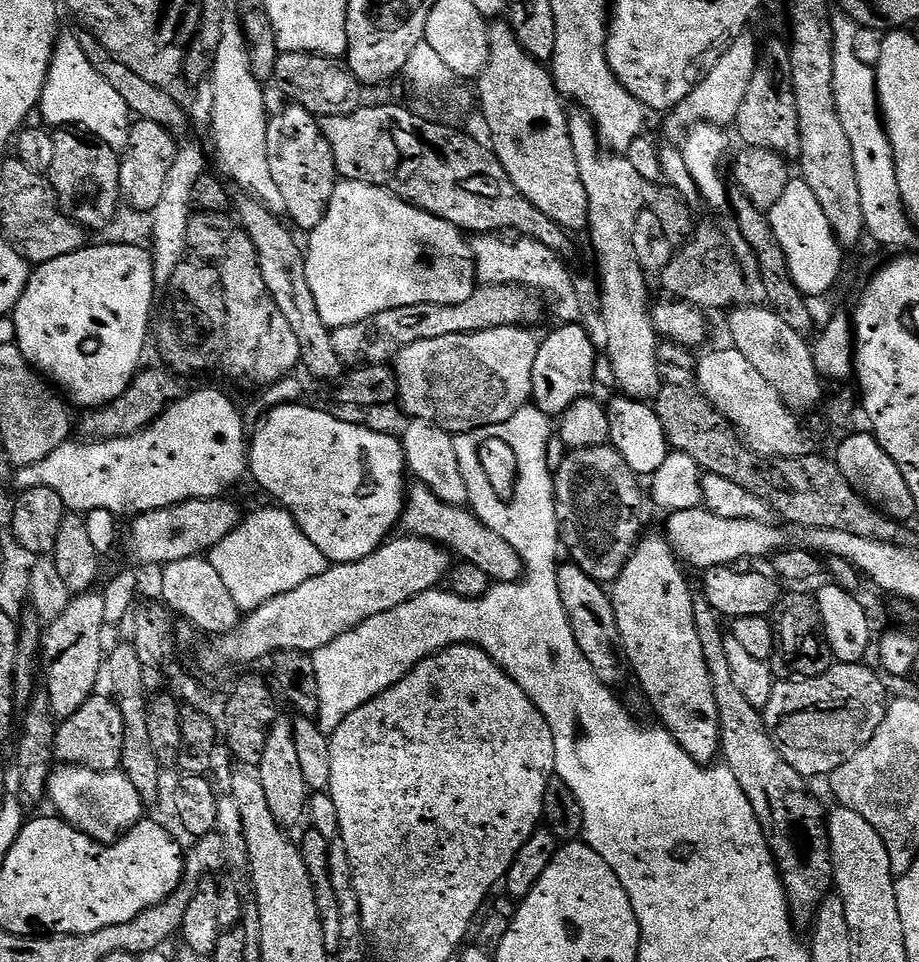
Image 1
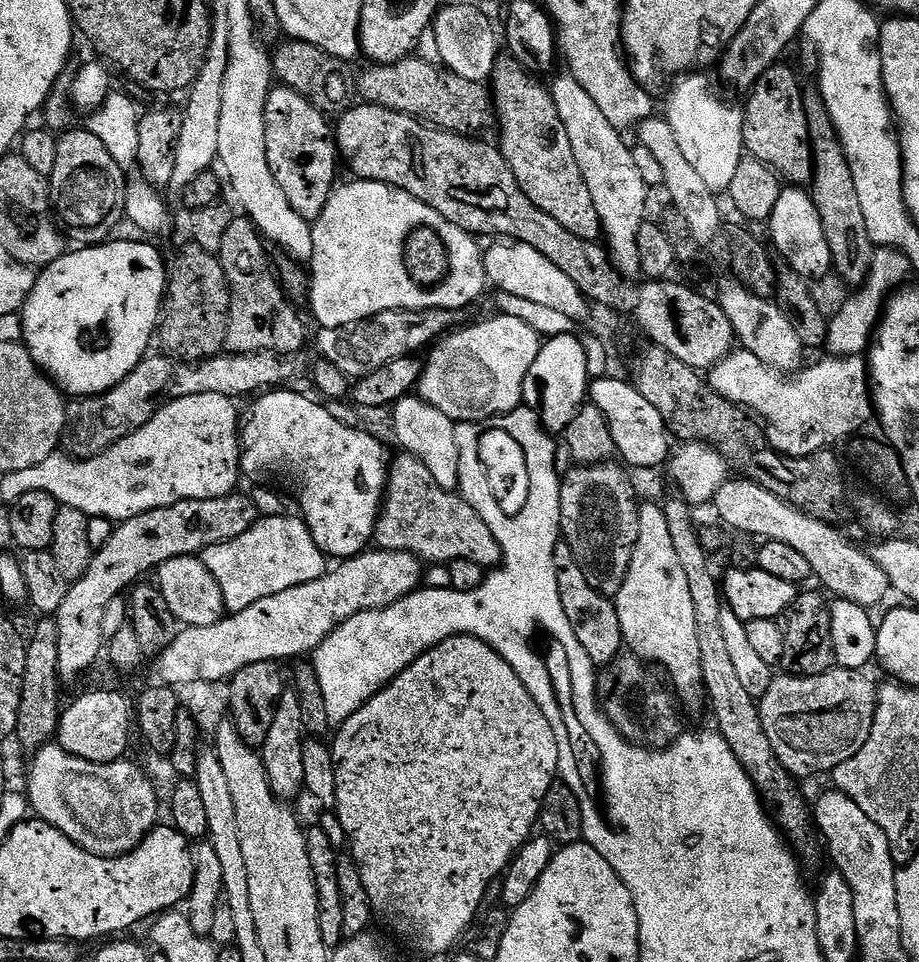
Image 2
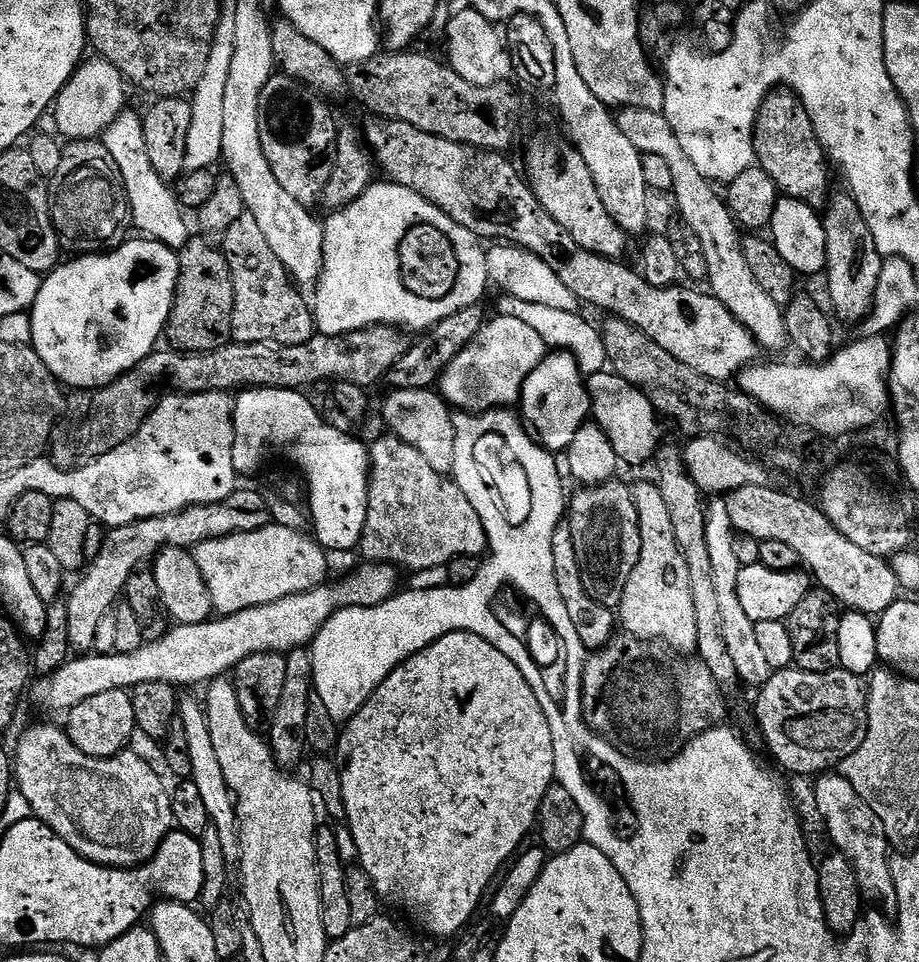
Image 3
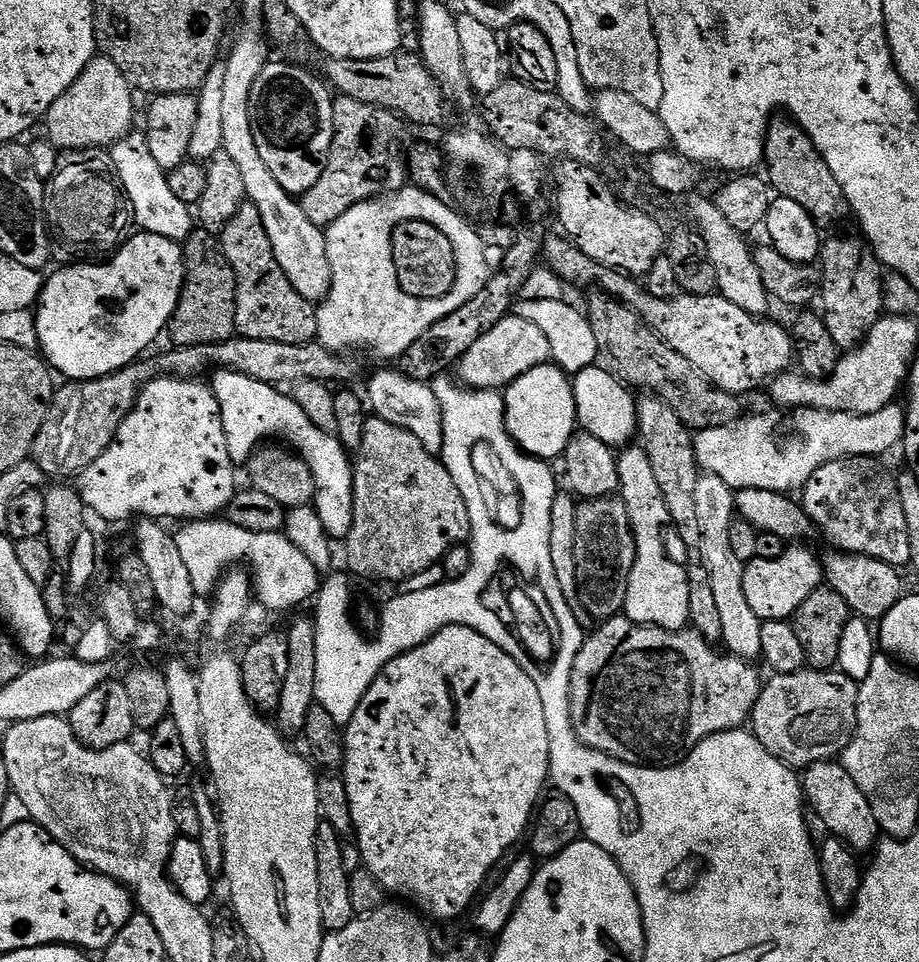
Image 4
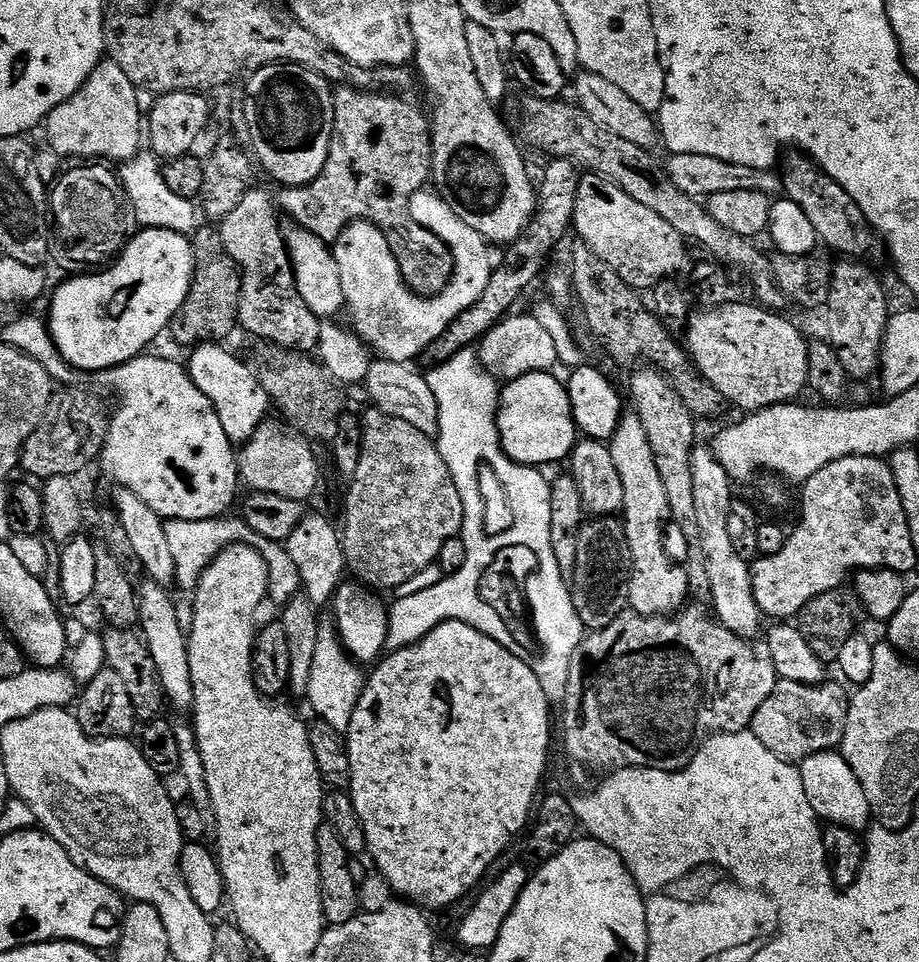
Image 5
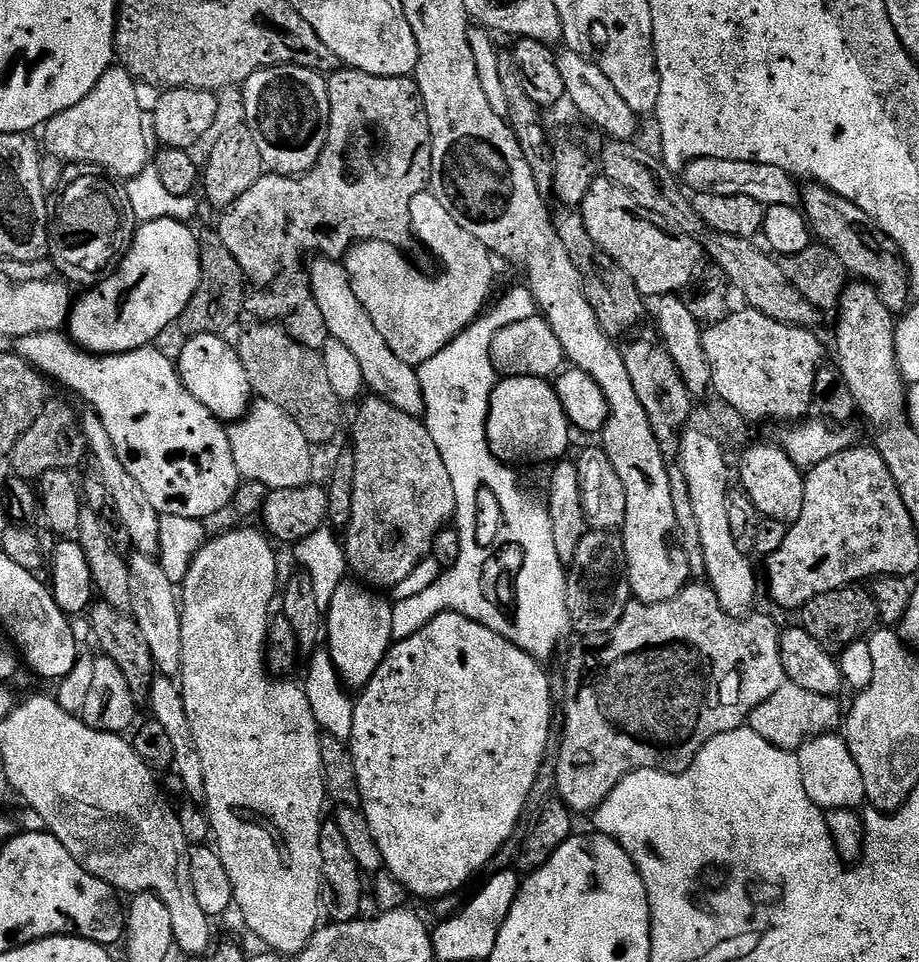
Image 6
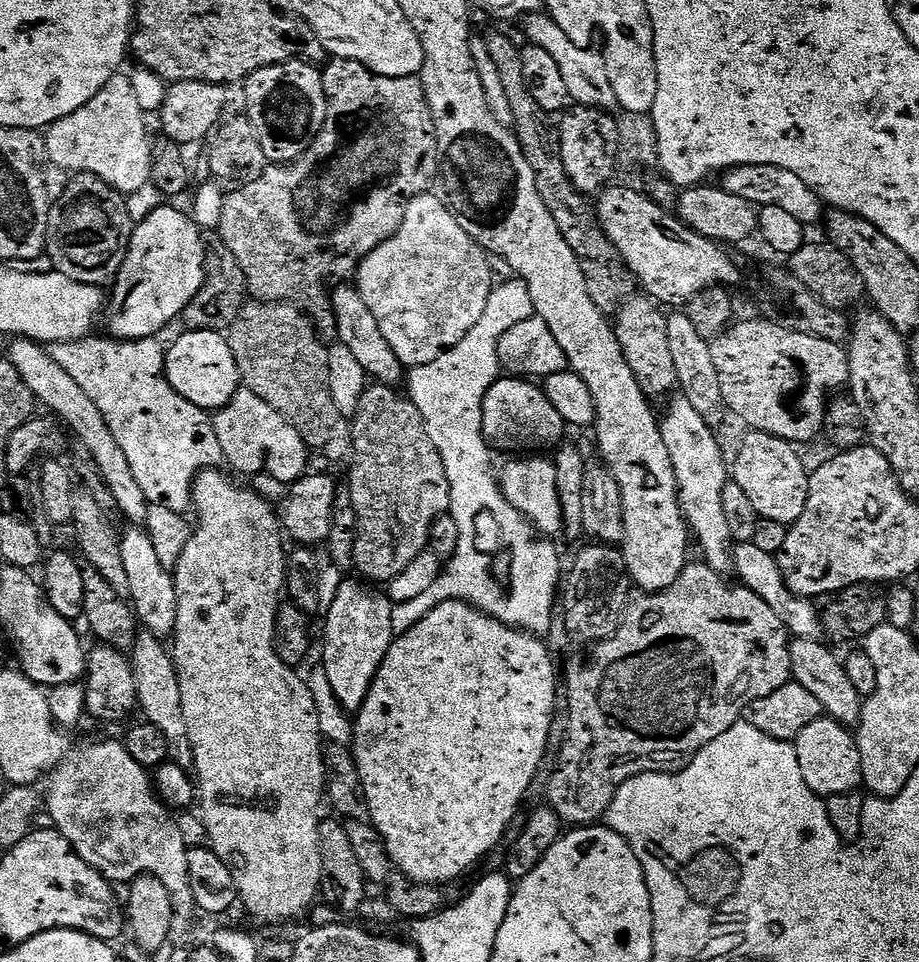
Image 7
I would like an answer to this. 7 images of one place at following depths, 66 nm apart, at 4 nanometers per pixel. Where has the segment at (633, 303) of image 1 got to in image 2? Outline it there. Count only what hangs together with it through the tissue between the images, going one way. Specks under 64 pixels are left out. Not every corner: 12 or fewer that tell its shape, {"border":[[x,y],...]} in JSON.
{"border":[[572,75],[550,84],[608,259],[639,277],[650,187]]}

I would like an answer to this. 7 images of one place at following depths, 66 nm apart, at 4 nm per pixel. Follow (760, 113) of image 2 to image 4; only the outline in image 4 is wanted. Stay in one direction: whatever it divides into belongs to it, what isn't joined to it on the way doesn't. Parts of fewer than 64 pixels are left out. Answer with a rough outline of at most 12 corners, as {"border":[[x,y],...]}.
{"border":[[795,120],[768,121],[773,193],[817,225],[849,219],[838,178]]}

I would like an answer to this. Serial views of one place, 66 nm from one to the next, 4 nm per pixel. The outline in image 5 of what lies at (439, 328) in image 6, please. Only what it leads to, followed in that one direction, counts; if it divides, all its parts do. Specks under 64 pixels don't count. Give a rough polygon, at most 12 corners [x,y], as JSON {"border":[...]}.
{"border":[[435,191],[408,209],[442,238],[444,292],[415,296],[367,220],[332,248],[346,312],[377,357],[423,357],[494,271],[488,241]]}

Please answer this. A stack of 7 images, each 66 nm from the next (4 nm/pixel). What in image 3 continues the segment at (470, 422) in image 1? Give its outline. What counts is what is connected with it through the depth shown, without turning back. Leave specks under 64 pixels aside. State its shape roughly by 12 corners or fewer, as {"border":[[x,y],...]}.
{"border":[[493,315],[446,366],[464,414],[504,410],[546,355],[520,319]]}

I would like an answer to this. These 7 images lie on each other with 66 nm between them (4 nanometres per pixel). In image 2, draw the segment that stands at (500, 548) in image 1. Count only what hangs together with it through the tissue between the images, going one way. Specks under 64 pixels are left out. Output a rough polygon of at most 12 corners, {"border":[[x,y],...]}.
{"border":[[391,461],[374,544],[432,566],[502,560],[490,526],[424,463]]}

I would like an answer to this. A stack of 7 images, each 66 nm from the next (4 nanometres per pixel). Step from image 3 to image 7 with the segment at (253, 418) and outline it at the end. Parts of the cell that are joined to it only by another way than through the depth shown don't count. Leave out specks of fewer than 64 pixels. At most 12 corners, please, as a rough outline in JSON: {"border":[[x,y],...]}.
{"border":[[188,330],[164,375],[186,402],[224,408],[242,387],[219,332]]}

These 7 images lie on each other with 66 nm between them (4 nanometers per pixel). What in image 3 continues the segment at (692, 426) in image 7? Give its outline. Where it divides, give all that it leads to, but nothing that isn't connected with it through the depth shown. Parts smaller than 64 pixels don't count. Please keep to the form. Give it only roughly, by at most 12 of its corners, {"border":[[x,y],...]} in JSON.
{"border":[[720,498],[704,514],[722,639],[741,685],[763,688],[773,673],[756,623],[738,602],[741,566]]}

